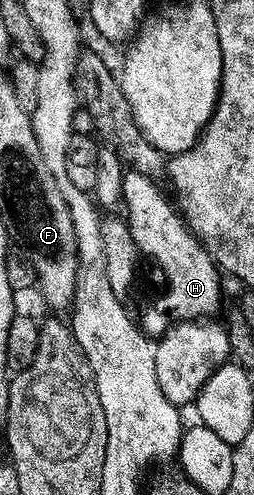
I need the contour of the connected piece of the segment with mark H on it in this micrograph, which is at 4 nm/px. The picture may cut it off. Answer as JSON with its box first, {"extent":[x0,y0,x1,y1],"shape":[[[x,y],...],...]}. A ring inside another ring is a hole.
{"extent":[123,170,221,337],"shape":[[[129,170],[124,176],[124,198],[123,202],[128,203],[128,228],[134,237],[136,247],[140,250],[141,256],[150,262],[156,263],[160,269],[160,275],[168,282],[168,288],[149,305],[144,311],[144,316],[138,319],[139,326],[145,335],[149,337],[159,337],[172,326],[174,321],[200,321],[205,317],[212,317],[220,307],[220,278],[221,272],[218,270],[216,262],[211,255],[204,250],[203,243],[192,234],[187,223],[178,214],[177,208],[159,191],[157,184],[151,179],[147,179],[142,173]]]}

